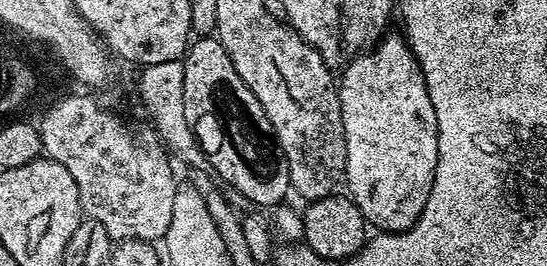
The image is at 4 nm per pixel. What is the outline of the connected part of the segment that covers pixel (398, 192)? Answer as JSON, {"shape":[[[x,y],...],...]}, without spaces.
{"shape":[[[385,35],[375,48],[348,61],[338,76],[342,126],[346,130],[344,180],[347,195],[360,207],[371,227],[373,224],[380,232],[406,232],[418,222],[434,186],[438,166],[438,118],[412,48],[403,35],[392,35]]]}

